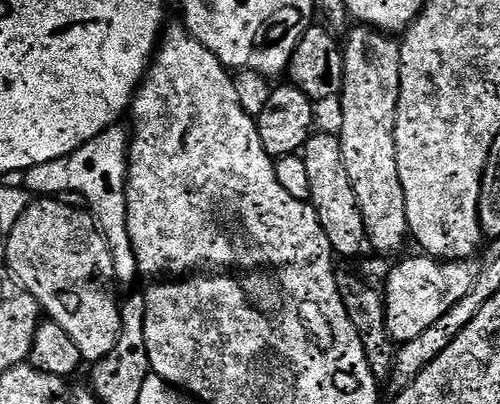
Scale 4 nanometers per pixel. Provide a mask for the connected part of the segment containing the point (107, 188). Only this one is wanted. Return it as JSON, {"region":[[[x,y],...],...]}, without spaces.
{"region":[[[123,125],[108,126],[94,140],[82,144],[68,158],[50,160],[50,164],[38,164],[26,171],[22,185],[32,196],[64,196],[69,190],[80,198],[85,198],[86,209],[96,221],[96,227],[104,235],[110,256],[114,260],[114,272],[121,287],[138,282],[140,269],[130,244],[126,224],[126,196],[124,189],[128,183],[128,147],[130,134]]]}

